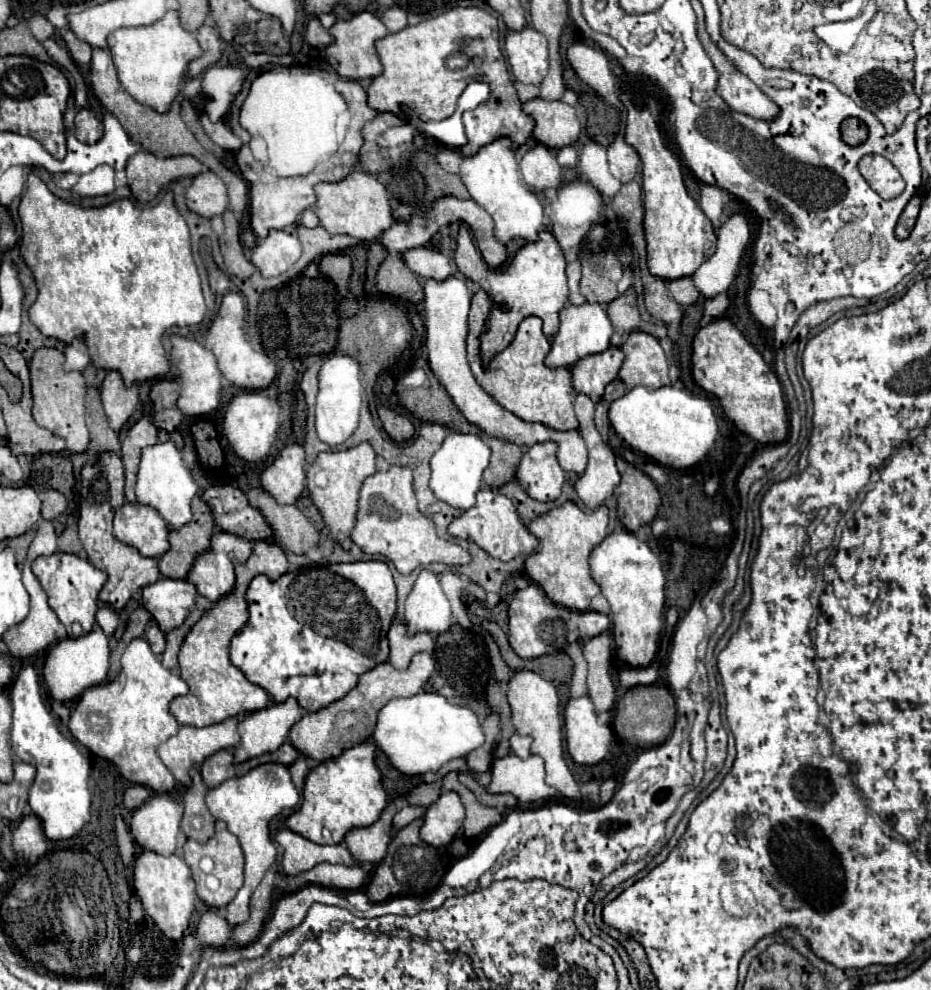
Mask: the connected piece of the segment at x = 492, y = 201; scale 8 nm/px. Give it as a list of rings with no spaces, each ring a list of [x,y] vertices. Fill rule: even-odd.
[[[497,138],[495,142],[483,146],[475,156],[467,156],[461,162],[461,178],[471,198],[485,208],[495,222],[495,236],[501,242],[509,242],[513,238],[525,238],[527,242],[535,242],[537,234],[543,226],[543,204],[539,194],[529,188],[519,172],[519,162],[513,152],[513,144],[509,138]]]

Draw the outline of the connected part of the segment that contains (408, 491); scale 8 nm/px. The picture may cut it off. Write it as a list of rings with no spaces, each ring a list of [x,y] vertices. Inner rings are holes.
[[[391,466],[387,472],[375,472],[363,482],[359,492],[357,522],[355,528],[351,530],[351,540],[365,554],[381,554],[387,560],[391,560],[401,574],[411,574],[417,566],[425,566],[431,562],[461,566],[461,564],[469,564],[471,560],[465,548],[441,540],[435,534],[435,524],[417,510],[415,494],[413,494],[413,476],[411,470],[405,466]],[[379,500],[383,500],[387,506],[395,510],[395,518],[385,518],[373,510],[371,502],[379,502]]]

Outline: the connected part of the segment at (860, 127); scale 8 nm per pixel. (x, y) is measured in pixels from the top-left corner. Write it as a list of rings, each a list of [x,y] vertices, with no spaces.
[[[847,118],[841,124],[841,138],[849,146],[859,146],[867,140],[867,126],[859,118]]]

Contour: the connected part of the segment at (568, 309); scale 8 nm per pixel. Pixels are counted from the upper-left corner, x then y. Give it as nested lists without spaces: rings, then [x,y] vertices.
[[[585,302],[581,306],[567,304],[561,310],[561,326],[559,326],[559,332],[553,336],[553,344],[551,344],[551,350],[545,358],[545,366],[571,368],[577,360],[581,360],[589,354],[597,354],[597,352],[607,350],[611,334],[613,334],[613,326],[611,326],[611,320],[605,312],[605,306],[597,303],[590,304],[589,302]]]

